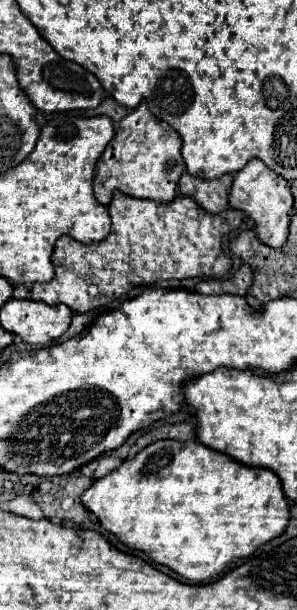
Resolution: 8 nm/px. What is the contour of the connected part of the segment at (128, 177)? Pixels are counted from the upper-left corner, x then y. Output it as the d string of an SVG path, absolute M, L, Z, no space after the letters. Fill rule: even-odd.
M140 104L120 120L116 136L100 156L100 162L96 164L94 194L104 206L108 206L114 190L120 190L134 198L168 204L176 198L176 188L182 172L182 138L176 134L176 130L164 128L150 114L148 106Z

